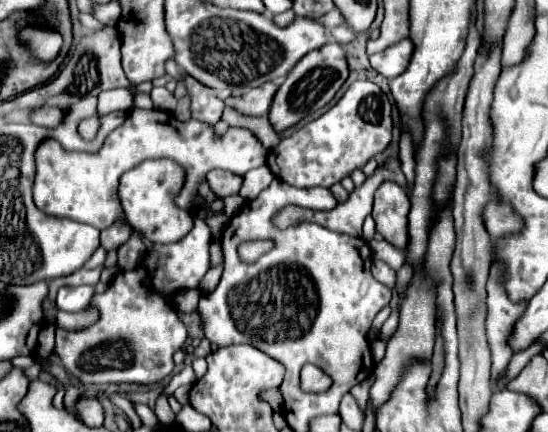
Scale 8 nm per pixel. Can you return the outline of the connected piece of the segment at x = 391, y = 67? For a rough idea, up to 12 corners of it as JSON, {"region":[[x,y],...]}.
{"region":[[412,41],[370,55],[370,65],[388,79],[406,71]]}

